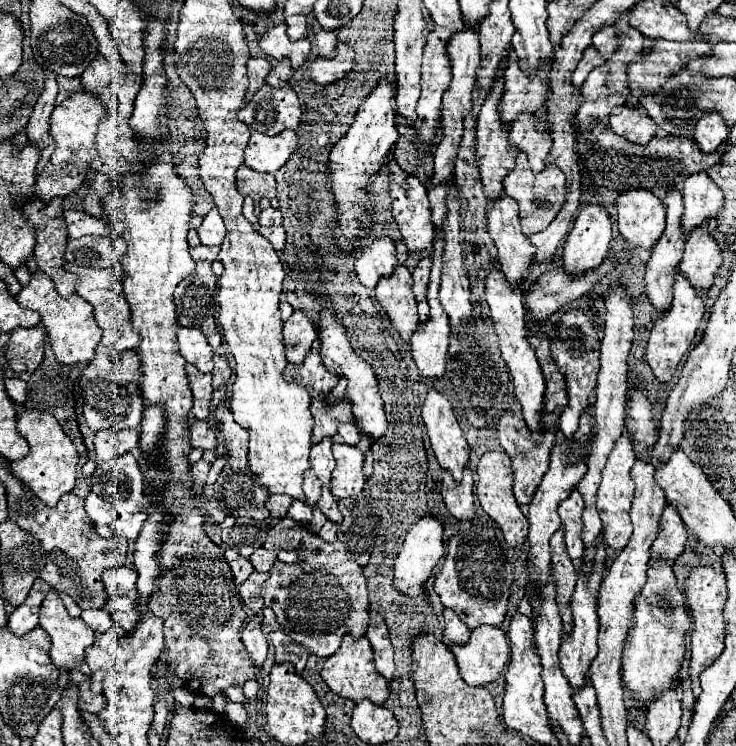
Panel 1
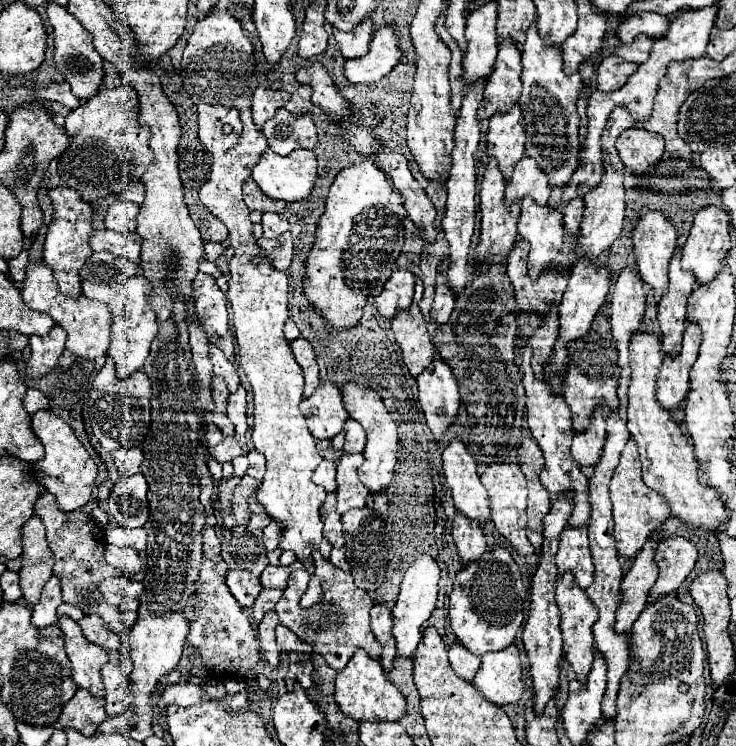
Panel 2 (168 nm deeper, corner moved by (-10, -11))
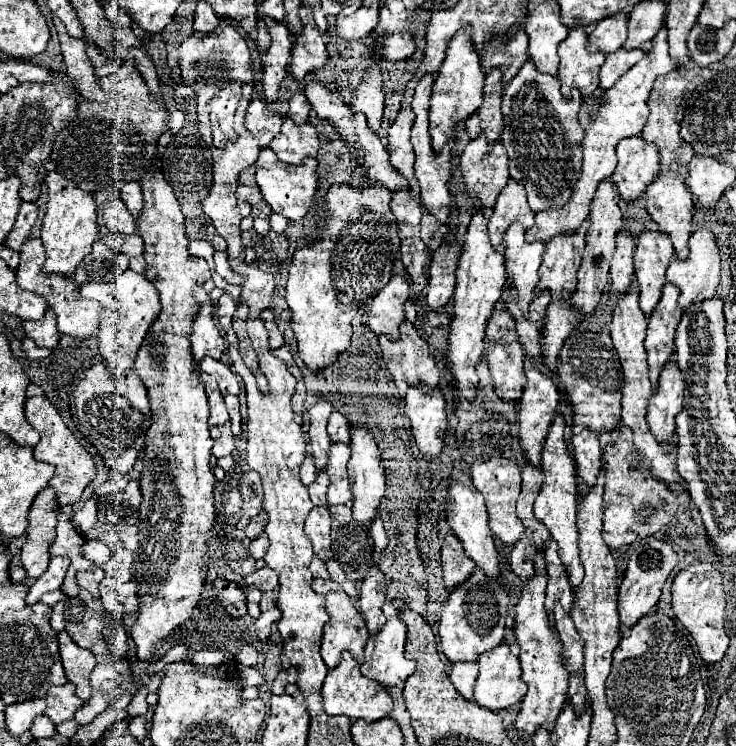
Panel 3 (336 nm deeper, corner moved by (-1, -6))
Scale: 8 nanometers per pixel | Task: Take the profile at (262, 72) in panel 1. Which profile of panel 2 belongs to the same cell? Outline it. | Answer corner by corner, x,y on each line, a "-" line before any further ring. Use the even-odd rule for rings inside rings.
258,87
252,97
252,117
254,125
260,129
278,107
284,107
286,99
290,99
290,93
284,89
268,89
268,87

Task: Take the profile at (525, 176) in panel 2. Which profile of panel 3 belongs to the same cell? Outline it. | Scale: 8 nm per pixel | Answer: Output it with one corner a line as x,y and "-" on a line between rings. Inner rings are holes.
509,182
507,188
499,194
497,204
489,216
489,238
495,250
501,250
503,234
511,224
519,222
525,230
529,230
535,222
535,214
529,212
529,204
525,198
525,190
521,190
519,182

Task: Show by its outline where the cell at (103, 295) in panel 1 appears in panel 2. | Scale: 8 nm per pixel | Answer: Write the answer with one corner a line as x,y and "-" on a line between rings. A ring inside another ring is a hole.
134,275
134,277
126,279
124,283
112,283
112,285
82,281
82,293
86,297
102,301
110,307
110,311
114,315
114,323
112,323
112,341
108,347
108,355
116,363
118,379
128,379
134,371
138,371
144,365
148,351
150,351
150,341
154,339
154,335
158,331
156,315
154,315
152,307
148,305
150,283
146,283
146,279
142,279
142,275

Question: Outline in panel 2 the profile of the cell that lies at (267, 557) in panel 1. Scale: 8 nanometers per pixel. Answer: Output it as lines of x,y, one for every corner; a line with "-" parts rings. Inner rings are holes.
268,565
262,575
262,587
272,587
272,589
284,589
288,585
288,577
290,577
292,569
290,567
282,567
282,565

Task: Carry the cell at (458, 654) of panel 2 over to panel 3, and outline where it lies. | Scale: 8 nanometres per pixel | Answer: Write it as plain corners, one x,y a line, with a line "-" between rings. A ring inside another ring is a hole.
475,662
449,664
449,678
465,700
473,700
473,684
477,680
477,674
479,674
479,666

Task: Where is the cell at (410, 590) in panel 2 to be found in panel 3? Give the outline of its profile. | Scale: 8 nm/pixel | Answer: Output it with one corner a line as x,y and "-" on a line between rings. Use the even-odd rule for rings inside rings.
385,602
383,606
383,614
387,616
385,626
381,628
381,632
371,634
367,644
365,644
365,664
361,666
361,672
365,674
365,678
379,682
381,686
403,686
403,682
413,674
415,670
415,662
413,660
405,660
403,656
403,646
405,646
405,622
399,620
397,610
401,602

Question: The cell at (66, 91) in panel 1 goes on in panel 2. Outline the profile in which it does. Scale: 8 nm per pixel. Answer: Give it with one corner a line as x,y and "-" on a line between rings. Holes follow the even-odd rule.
66,81
64,83
52,83
50,87
42,89
40,91
40,97
46,97
50,101
60,101
68,109
76,109
80,105
80,99
70,93
70,85

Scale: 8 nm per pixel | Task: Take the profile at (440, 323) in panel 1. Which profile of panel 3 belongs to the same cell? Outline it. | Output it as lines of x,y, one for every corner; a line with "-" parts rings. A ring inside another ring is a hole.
411,386
405,396
405,414
411,420
413,440
425,458
437,458
447,430
445,398
441,388
427,392
425,386

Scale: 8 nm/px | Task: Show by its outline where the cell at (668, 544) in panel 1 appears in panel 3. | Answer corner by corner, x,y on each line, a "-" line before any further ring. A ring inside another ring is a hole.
653,538
653,540
647,540
647,542
643,542
643,544
639,544
635,548
635,552
631,554
625,578
623,578
621,586
619,586
619,594
617,594
619,622
625,628
633,628
643,616
647,616
647,614
653,612
655,604
659,602
661,588
663,588
669,572
677,566
677,562
679,562
679,558
673,552
673,548
671,548
669,542

